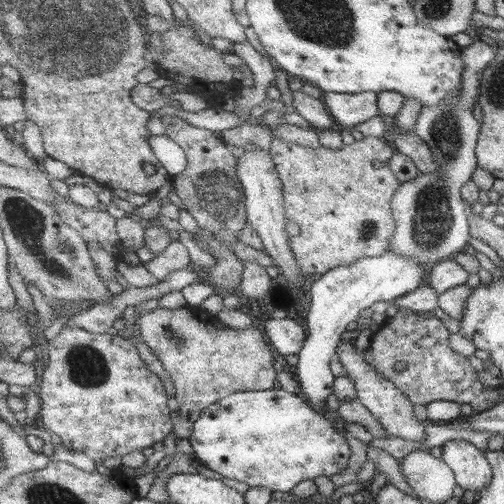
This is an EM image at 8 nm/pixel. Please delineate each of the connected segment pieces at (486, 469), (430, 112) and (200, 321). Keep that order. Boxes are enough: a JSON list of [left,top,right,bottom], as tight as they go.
[[441,440,494,492],[391,39,499,274],[137,306,277,422]]

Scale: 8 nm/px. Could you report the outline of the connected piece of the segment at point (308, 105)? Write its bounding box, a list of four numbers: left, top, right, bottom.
[292,88,339,131]

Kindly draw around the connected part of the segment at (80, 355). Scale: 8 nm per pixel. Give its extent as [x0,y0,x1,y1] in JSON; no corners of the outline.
[37,327,174,463]

